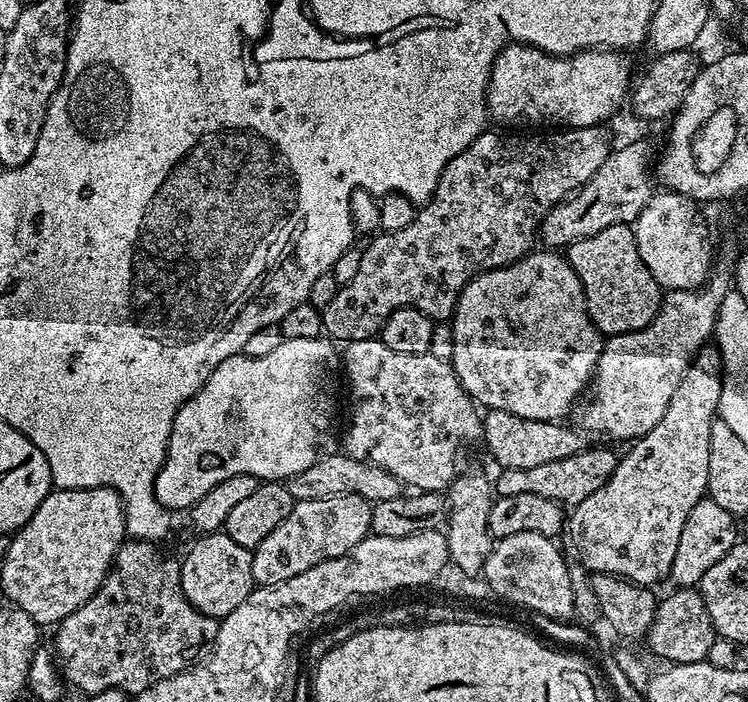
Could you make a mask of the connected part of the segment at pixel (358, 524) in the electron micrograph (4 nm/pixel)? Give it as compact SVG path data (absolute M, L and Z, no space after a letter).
M354 494L345 496L320 497L314 501L297 500L296 505L290 510L286 522L276 527L267 538L252 552L252 578L257 585L277 584L286 582L286 578L294 578L302 574L302 570L310 570L310 566L322 563L323 560L333 560L344 556L358 542L362 542L369 535L371 529L373 505L367 500Z

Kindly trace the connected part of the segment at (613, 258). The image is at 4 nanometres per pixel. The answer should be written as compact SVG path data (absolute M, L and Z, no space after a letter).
M629 225L606 226L590 238L569 244L566 259L584 287L589 318L605 337L642 330L660 313L662 289L642 260Z

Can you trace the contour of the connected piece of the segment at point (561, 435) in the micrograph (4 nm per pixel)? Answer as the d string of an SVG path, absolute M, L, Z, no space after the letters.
M493 408L482 416L482 444L500 463L501 469L528 470L530 466L542 466L545 462L556 462L558 458L568 458L590 446L590 440L579 427L566 428L562 422L518 418L506 410Z

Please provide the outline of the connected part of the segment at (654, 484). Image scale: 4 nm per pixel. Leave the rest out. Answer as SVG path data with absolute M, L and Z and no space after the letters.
M705 346L692 359L662 422L654 426L645 436L631 445L625 456L616 461L614 474L602 490L594 490L590 498L571 509L566 528L576 539L576 548L580 551L579 559L589 573L609 572L611 576L621 576L633 584L656 586L659 580L667 581L677 553L678 542L682 535L682 526L686 523L696 503L706 496L708 491L708 467L710 466L710 430L712 423L718 419L720 399L724 389L722 359L720 349L716 346Z

